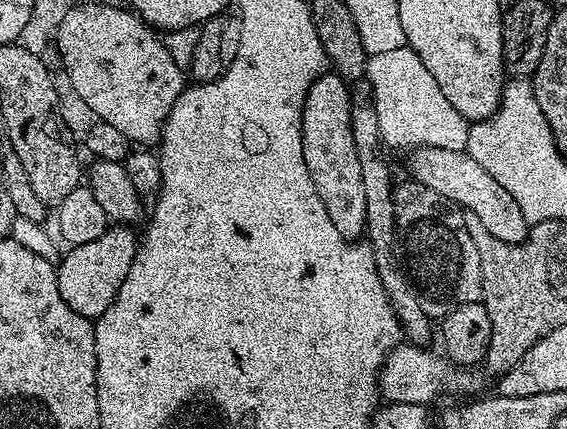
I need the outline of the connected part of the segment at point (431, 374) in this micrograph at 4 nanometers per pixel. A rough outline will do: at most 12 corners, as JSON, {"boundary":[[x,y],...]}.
{"boundary":[[400,341],[379,369],[387,403],[465,394],[472,372]]}

